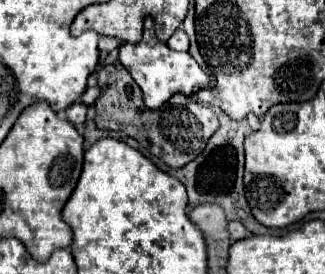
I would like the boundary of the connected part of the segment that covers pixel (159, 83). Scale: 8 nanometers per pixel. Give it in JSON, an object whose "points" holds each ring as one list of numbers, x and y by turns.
{"points":[[144,19,144,37,138,43,124,43,120,45,120,63,128,69,132,79,138,83,144,95,144,105,148,109,162,107,174,93,190,95,196,87,204,87,208,83,208,75,200,69,190,53,172,51,166,43,158,41,154,33,152,19]]}

